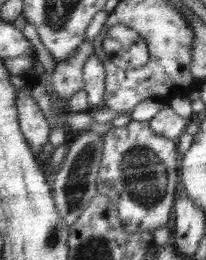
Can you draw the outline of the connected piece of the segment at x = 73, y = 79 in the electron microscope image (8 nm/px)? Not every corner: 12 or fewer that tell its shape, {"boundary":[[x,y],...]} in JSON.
{"boundary":[[85,40],[71,57],[55,61],[51,80],[67,103],[83,90],[82,69],[93,44]]}

